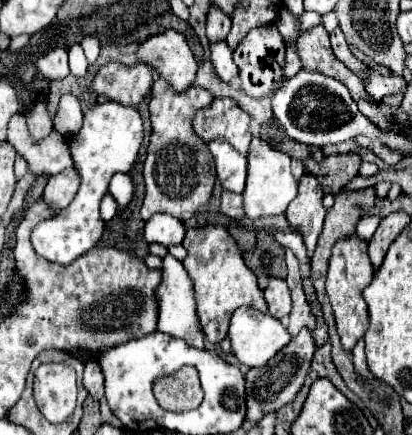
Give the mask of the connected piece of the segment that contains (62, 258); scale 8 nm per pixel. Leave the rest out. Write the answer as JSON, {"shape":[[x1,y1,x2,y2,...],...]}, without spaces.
{"shape":[[106,101,102,105,94,105,84,113,84,125,78,131,76,139,74,137,68,139,68,145,74,157,74,167,82,179,76,199,62,213,42,221,32,231,32,245,36,253,48,261,56,261,62,265,72,263,72,259,80,257,100,241,106,225,100,215,100,203,108,191,108,183,114,173,132,169,138,149,142,145,140,113,138,109,126,107,118,101]]}

